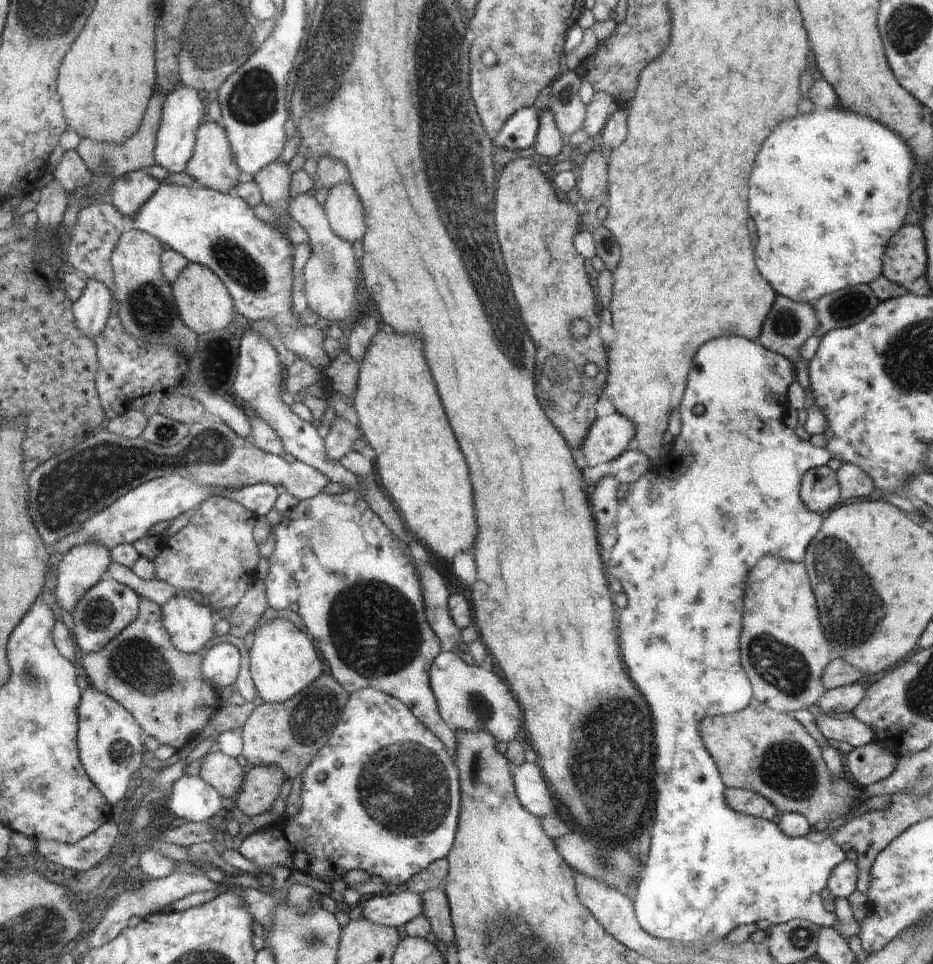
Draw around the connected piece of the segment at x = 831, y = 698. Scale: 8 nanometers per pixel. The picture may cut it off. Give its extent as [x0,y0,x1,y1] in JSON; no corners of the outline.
[816,681,866,716]

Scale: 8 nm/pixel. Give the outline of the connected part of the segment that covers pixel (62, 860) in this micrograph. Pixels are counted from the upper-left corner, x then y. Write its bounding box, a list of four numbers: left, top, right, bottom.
[36,820,120,871]

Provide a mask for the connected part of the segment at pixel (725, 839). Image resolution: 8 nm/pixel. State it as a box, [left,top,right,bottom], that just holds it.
[608,336,846,944]

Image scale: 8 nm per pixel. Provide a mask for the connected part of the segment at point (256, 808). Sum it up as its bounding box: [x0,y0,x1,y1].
[231,766,288,818]

